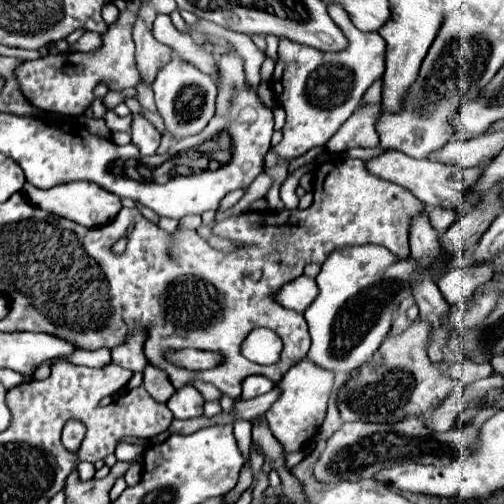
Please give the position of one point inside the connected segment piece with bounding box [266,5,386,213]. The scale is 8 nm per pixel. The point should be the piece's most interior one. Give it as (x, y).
(320, 90)

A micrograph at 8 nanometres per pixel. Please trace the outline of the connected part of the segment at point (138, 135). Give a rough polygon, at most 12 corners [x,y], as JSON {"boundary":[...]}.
{"boundary":[[132,113],[130,135],[140,153],[156,153],[160,133],[144,115]]}

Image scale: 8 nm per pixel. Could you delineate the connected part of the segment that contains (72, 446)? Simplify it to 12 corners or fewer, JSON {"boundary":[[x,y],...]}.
{"boundary":[[68,421],[62,443],[72,453],[78,451],[84,429],[82,421]]}

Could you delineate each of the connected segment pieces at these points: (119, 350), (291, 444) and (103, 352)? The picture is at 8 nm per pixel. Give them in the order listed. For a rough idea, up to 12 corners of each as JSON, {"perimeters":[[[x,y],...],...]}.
{"perimeters":[[[138,329],[112,349],[112,363],[144,371],[148,365]],[[290,367],[266,419],[286,453],[304,449],[326,417],[334,373]],[[108,349],[74,351],[75,365],[104,367],[110,363]]]}

